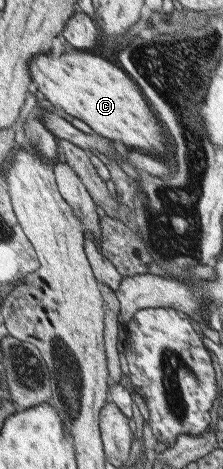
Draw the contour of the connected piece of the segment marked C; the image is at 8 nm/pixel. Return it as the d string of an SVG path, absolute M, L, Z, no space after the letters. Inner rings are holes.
M85 52L63 54L57 60L47 54L34 57L30 77L34 80L34 88L44 93L51 103L81 118L95 132L120 143L125 149L142 148L153 154L167 152L165 124L155 116L143 90L123 68Z

